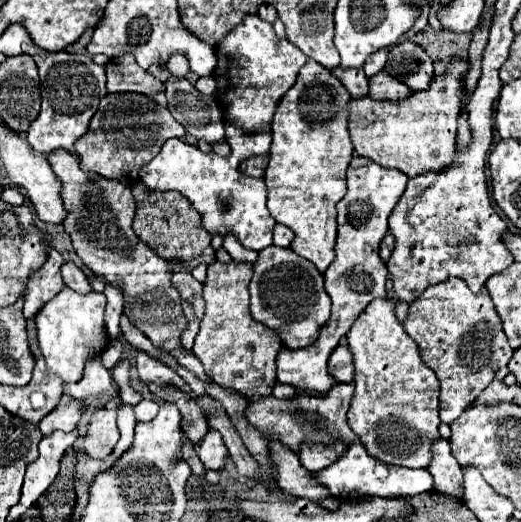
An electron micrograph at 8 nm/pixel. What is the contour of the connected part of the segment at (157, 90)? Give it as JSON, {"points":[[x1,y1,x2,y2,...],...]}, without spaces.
{"points":[[122,55,118,59,110,61,110,67,106,69,108,77,108,91,120,93,120,91,136,91,150,99,154,99,160,105,166,105,164,95,164,83,138,67,134,55]]}

